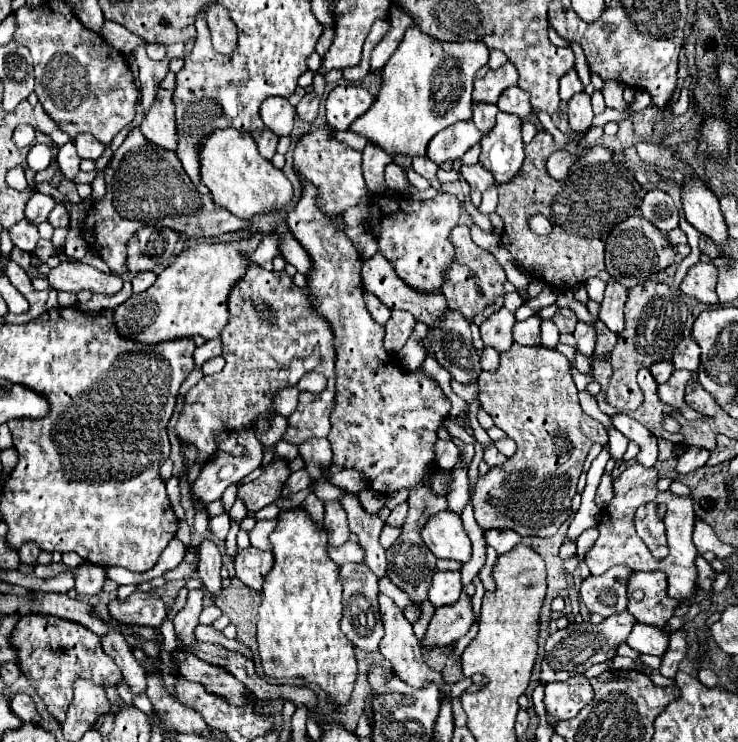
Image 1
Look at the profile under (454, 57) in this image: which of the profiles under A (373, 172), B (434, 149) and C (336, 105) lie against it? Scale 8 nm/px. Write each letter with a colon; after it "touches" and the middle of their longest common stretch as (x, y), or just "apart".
A: touches (381, 148)
B: touches (440, 132)
C: touches (363, 113)

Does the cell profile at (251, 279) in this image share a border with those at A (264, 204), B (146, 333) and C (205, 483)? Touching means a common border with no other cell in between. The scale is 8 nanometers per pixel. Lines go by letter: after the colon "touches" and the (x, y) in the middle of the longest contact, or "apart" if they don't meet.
A: apart
B: touches (228, 298)
C: touches (242, 427)

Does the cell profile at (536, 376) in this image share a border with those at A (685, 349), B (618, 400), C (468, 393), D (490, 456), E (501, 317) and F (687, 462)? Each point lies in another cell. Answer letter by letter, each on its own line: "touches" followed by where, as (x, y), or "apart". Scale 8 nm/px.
A: apart
B: apart
C: touches (478, 392)
D: touches (498, 464)
E: touches (507, 350)
F: apart

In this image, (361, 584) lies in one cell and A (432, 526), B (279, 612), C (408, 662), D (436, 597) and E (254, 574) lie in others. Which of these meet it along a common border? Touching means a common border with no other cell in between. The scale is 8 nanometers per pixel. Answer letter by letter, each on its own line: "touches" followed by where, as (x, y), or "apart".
A: apart
B: touches (342, 610)
C: touches (381, 621)
D: apart
E: apart

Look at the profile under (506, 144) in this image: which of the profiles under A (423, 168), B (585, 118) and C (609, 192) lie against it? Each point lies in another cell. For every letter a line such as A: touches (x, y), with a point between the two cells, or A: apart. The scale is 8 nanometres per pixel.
A: apart
B: apart
C: touches (520, 168)

